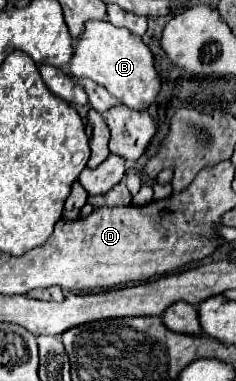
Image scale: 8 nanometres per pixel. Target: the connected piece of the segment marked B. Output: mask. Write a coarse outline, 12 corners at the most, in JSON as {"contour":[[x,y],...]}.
{"contour":[[92,20],[70,72],[146,110],[162,80],[142,38]]}

